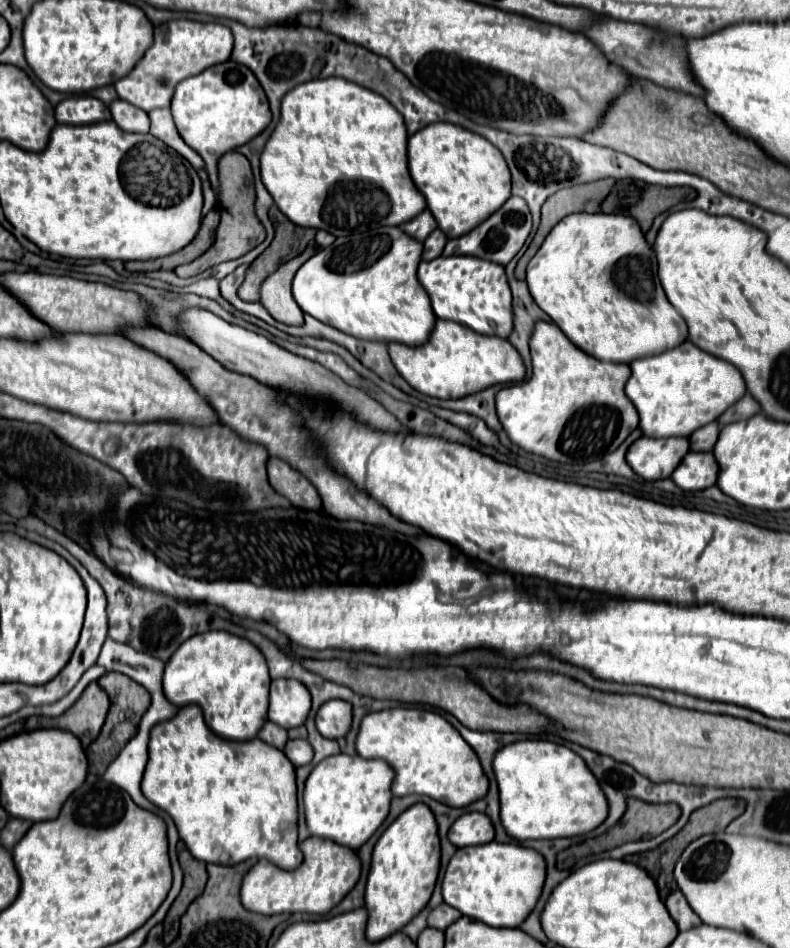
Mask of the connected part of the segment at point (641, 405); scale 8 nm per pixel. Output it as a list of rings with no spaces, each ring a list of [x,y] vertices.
[[[684,342],[668,352],[646,356],[630,364],[632,376],[626,382],[626,396],[640,414],[640,428],[650,438],[690,436],[700,426],[714,422],[720,414],[746,394],[742,374],[728,362]]]

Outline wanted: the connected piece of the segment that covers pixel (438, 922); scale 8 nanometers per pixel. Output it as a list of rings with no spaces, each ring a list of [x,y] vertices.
[[[440,904],[440,906],[436,906],[432,912],[430,912],[430,916],[428,916],[428,926],[430,928],[438,928],[438,930],[446,930],[452,922],[456,922],[458,918],[460,918],[462,914],[456,910],[456,908],[452,908],[452,906],[448,906],[448,904]]]

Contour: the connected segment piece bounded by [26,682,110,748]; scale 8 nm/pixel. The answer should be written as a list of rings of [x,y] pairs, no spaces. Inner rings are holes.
[[[90,682],[88,690],[76,700],[72,708],[68,708],[62,716],[30,716],[26,720],[26,730],[36,728],[62,728],[76,734],[86,748],[98,734],[106,720],[106,712],[110,708],[110,700],[106,692],[98,686],[98,682]]]

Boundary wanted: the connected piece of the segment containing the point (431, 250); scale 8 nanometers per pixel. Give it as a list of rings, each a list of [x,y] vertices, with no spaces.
[[[436,228],[436,230],[426,238],[426,242],[424,242],[424,254],[422,254],[422,258],[424,258],[424,260],[434,260],[434,258],[438,258],[438,256],[442,254],[446,242],[448,242],[446,234],[444,234],[440,228]]]

